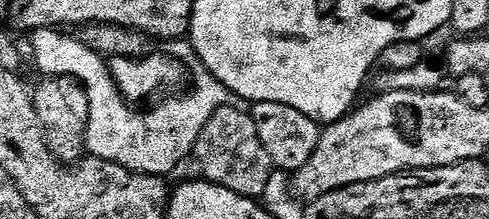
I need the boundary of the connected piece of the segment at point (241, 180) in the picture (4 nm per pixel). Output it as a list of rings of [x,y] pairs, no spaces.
[[[231,105],[220,107],[212,119],[204,123],[193,156],[198,157],[201,176],[205,180],[213,185],[228,187],[228,191],[236,191],[236,195],[241,197],[261,199],[264,187],[268,187],[268,179],[276,171],[264,143],[260,143],[253,116],[246,109]]]

